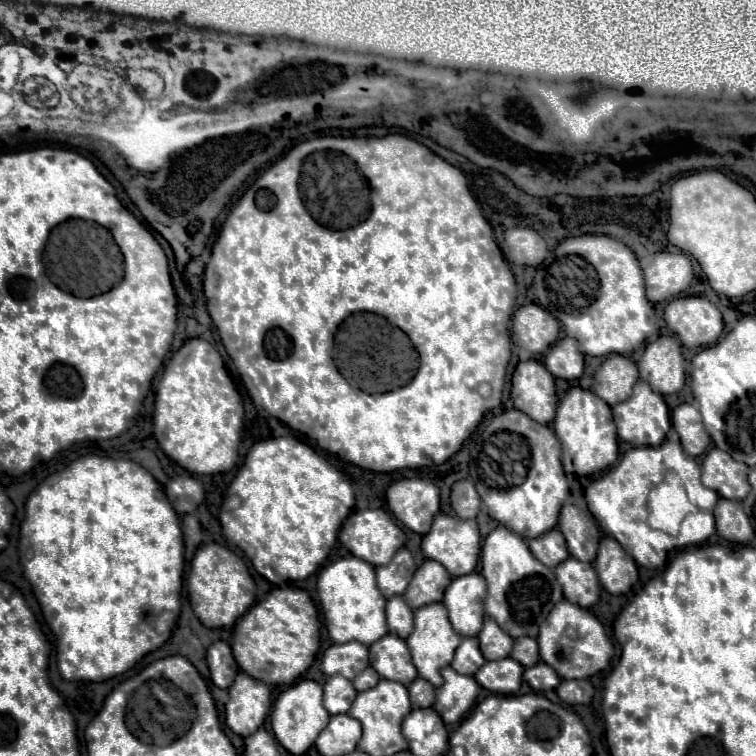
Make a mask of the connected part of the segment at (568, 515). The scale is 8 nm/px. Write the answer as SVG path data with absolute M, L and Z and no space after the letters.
M565 503L561 507L557 527L567 541L571 557L583 563L591 563L597 551L597 543L601 539L601 531L597 529L597 523L593 521L593 517L587 511L581 511L579 507Z

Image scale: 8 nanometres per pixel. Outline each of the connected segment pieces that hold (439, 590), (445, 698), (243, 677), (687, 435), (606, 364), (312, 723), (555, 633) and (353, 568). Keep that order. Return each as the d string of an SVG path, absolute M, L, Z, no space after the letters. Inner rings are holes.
M427 559L413 575L403 599L411 609L423 607L427 603L443 601L443 591L451 583L451 575L445 571L441 563Z
M451 667L441 671L445 683L437 689L437 701L433 705L445 723L457 723L475 703L479 685L469 675L459 675Z
M239 671L235 683L229 687L229 701L225 703L225 723L227 727L247 737L261 727L271 709L271 691L263 681L251 679L247 673Z
M681 403L679 407L673 409L673 427L679 433L681 439L681 447L685 449L687 455L691 457L699 457L703 455L709 447L711 447L711 437L707 435L699 409L689 405L689 403Z
M611 355L595 371L595 383L591 391L599 395L605 403L615 405L631 395L637 379L639 371L631 359L623 355Z
M303 679L283 691L271 711L271 727L277 737L277 741L291 753L291 755L303 755L317 739L319 731L327 727L329 713L323 707L323 687L317 681Z
M567 599L559 601L551 609L551 615L547 615L547 619L541 623L537 643L541 659L553 667L561 679L587 679L607 669L613 657L613 643L609 641L601 621L587 609L567 603Z
M343 557L335 563L329 563L327 567L321 569L319 579L317 579L317 595L321 601L321 609L325 615L325 625L329 631L329 637L335 643L349 643L351 639L355 639L357 643L363 645L371 645L375 643L375 639L381 639L387 633L387 621L385 621L385 597L381 595L381 591L377 589L375 583L375 567L359 557Z

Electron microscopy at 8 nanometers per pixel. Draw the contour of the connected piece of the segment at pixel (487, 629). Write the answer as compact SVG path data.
M489 617L485 619L483 629L477 635L477 639L479 639L479 647L483 651L483 657L487 661L509 657L511 647L513 647L513 639L507 633L503 633L499 629L499 625L493 619L489 619Z

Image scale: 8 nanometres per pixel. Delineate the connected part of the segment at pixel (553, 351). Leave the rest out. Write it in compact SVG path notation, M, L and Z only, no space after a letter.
M565 337L557 341L545 355L545 367L553 377L559 379L579 379L583 375L583 355L577 349L577 341Z

